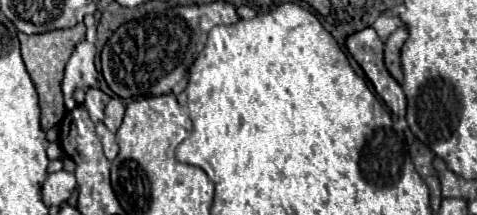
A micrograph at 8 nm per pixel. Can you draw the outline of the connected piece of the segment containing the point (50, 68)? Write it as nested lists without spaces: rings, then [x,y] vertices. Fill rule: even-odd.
[[[80,22],[74,28],[66,28],[66,30],[50,30],[44,34],[18,34],[20,38],[20,46],[22,46],[22,58],[26,64],[26,70],[38,90],[40,96],[40,108],[42,108],[42,128],[48,130],[52,126],[56,126],[56,122],[62,118],[62,114],[66,112],[64,108],[64,98],[62,98],[62,90],[60,90],[60,82],[64,76],[64,66],[74,50],[74,46],[78,42],[84,40],[86,34],[86,26]]]

